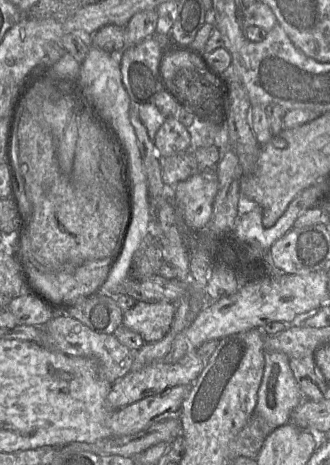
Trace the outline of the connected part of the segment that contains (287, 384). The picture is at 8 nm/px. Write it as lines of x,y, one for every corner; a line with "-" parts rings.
267,352
257,404
252,415
264,418
269,432
290,422
293,410
304,397
283,352

